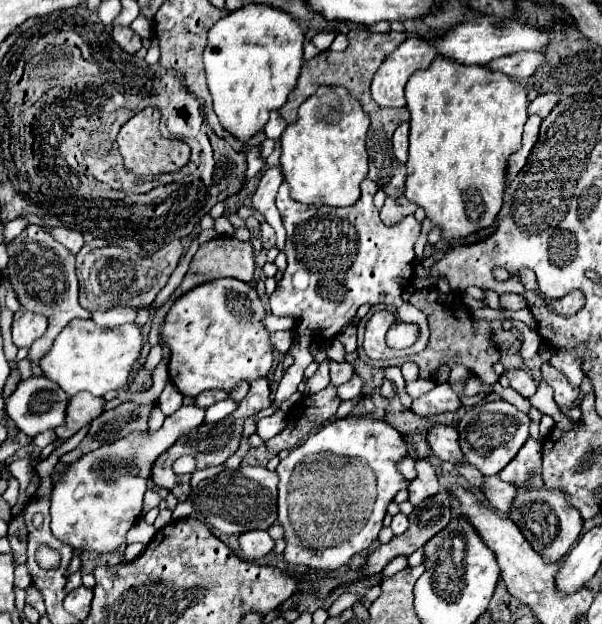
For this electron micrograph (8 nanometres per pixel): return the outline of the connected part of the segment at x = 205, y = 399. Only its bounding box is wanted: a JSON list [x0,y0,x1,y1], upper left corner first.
[196,389,228,409]

